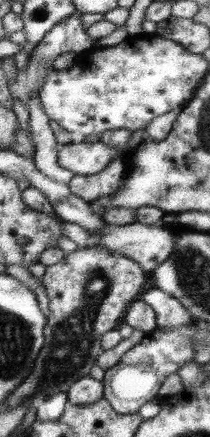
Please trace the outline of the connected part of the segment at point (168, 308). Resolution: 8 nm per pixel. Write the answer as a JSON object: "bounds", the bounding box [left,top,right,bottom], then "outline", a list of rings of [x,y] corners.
{"bounds":[141,287,193,330],"outline":[[[155,287],[147,288],[146,292],[141,294],[141,300],[156,313],[157,330],[171,330],[185,326],[193,319],[188,310],[185,310],[179,302]]]}

